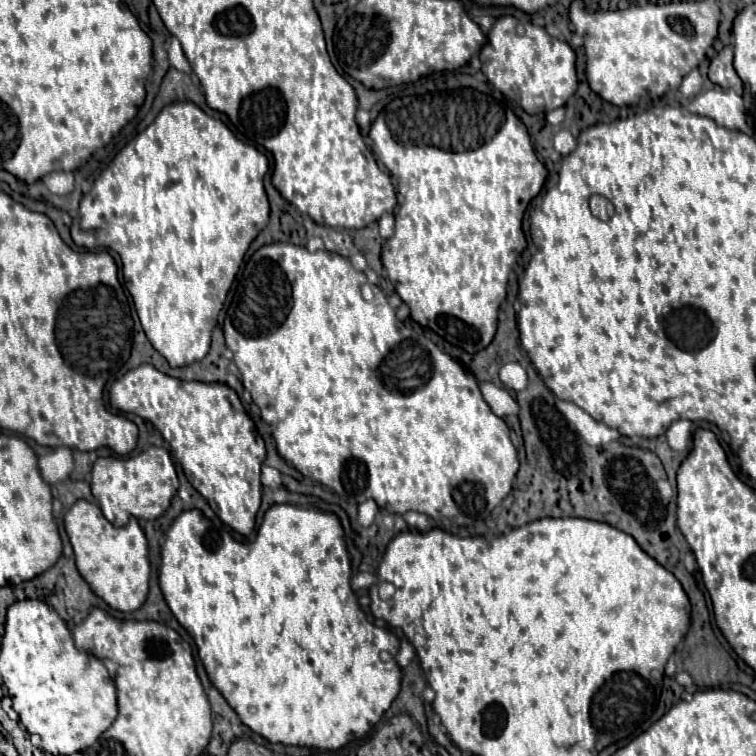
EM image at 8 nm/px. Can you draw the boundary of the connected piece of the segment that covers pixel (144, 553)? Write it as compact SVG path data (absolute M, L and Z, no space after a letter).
M79 499L65 515L65 529L71 539L79 573L91 589L117 611L135 611L149 593L149 545L137 519L123 527L111 525L97 503Z

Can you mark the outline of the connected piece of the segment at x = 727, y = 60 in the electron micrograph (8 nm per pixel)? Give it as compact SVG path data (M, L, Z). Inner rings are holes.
M723 47L717 57L709 65L709 79L723 87L723 89L737 89L737 93L743 93L743 83L739 75L733 69L733 51L731 47Z

